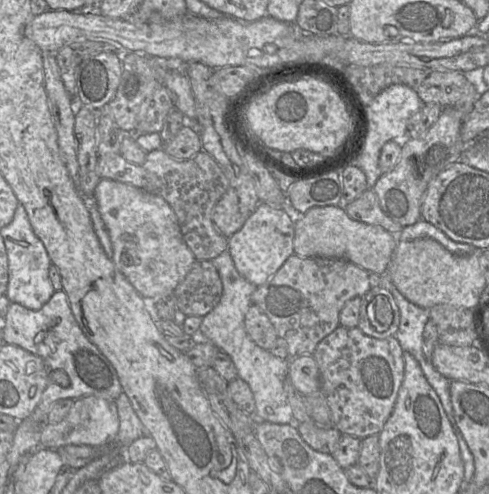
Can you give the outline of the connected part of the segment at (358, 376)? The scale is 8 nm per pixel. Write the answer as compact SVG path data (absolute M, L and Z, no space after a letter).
M338 326L323 338L315 348L313 357L320 372L320 392L325 397L332 415L332 426L342 435L364 439L378 435L390 417L404 378L403 350L394 337L376 339L365 335L358 327Z

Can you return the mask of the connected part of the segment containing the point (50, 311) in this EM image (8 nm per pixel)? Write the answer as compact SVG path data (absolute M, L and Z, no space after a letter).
M63 290L55 291L39 310L30 310L20 304L10 303L1 319L1 333L4 343L19 346L41 357L45 362L48 377L56 370L63 370L70 379L68 387L54 382L47 385L39 404L30 416L38 424L47 422L48 413L58 400L96 396L115 401L123 392L114 367L83 333Z

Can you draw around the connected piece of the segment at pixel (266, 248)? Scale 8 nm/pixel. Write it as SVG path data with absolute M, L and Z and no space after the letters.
M260 202L244 225L228 238L228 251L238 273L256 287L267 282L294 254L294 223L282 208Z

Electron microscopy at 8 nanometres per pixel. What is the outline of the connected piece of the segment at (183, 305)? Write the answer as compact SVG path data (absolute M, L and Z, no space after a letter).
M195 260L174 290L176 308L186 316L204 317L219 302L223 286L210 260Z

